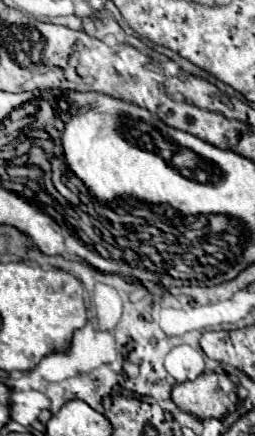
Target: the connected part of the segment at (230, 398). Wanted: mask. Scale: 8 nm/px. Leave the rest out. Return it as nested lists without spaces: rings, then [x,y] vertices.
[[[211,371],[201,373],[195,381],[177,383],[171,397],[181,411],[197,419],[223,419],[237,405],[235,383],[225,373],[217,375]]]

